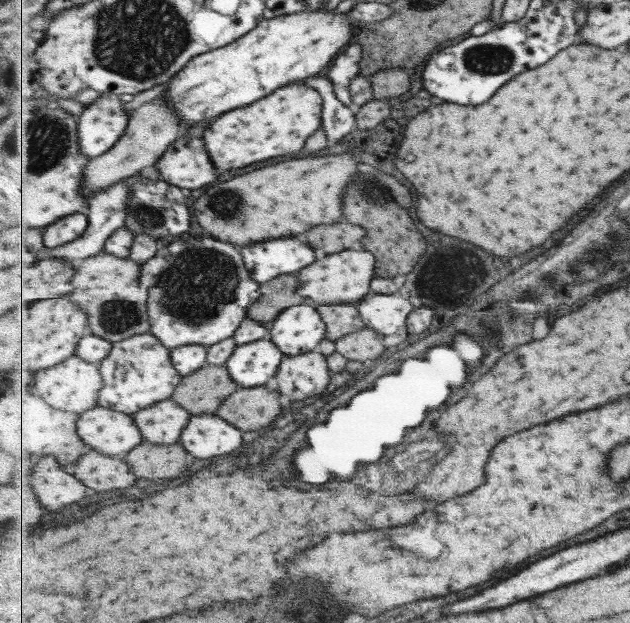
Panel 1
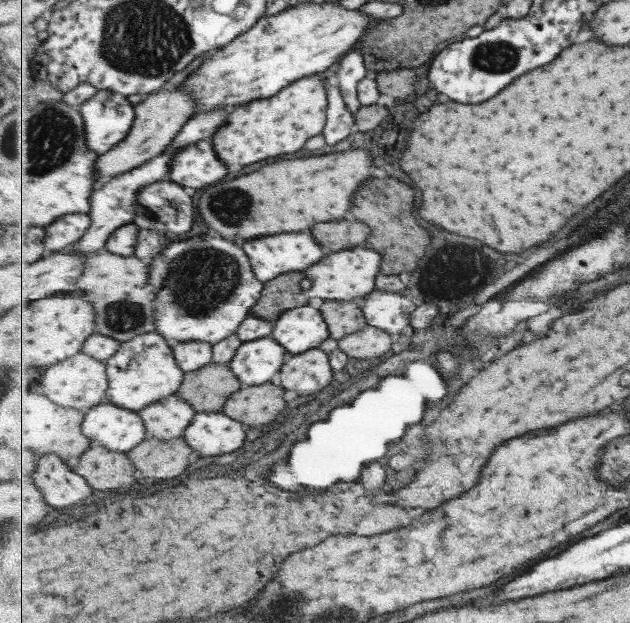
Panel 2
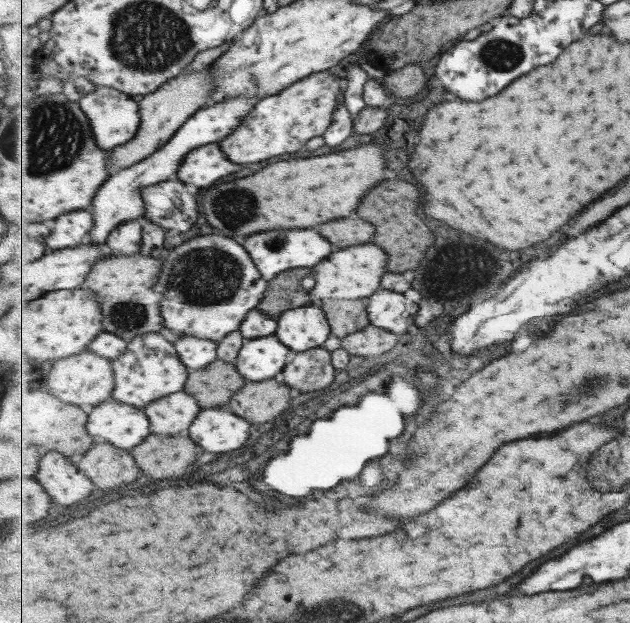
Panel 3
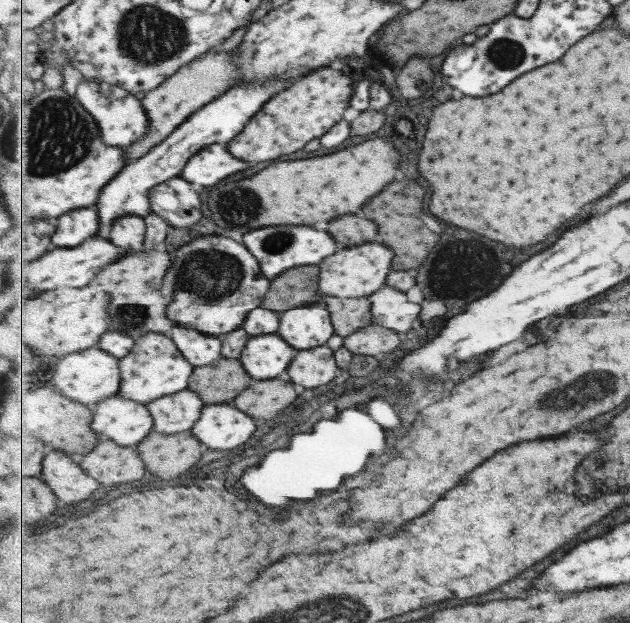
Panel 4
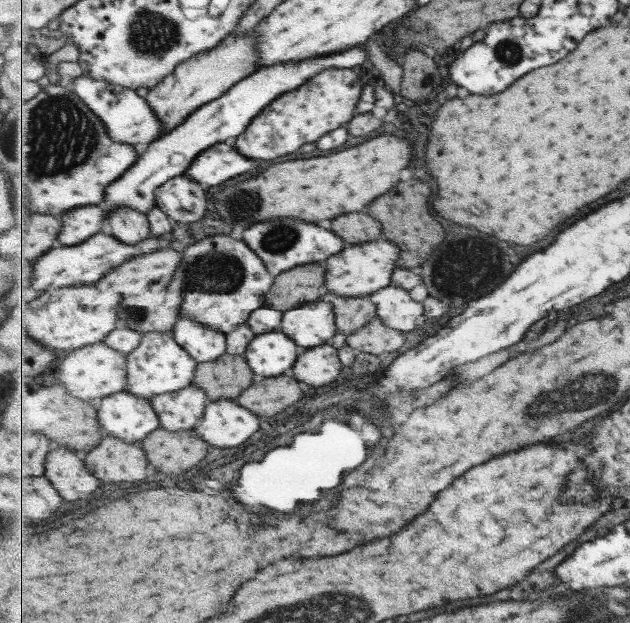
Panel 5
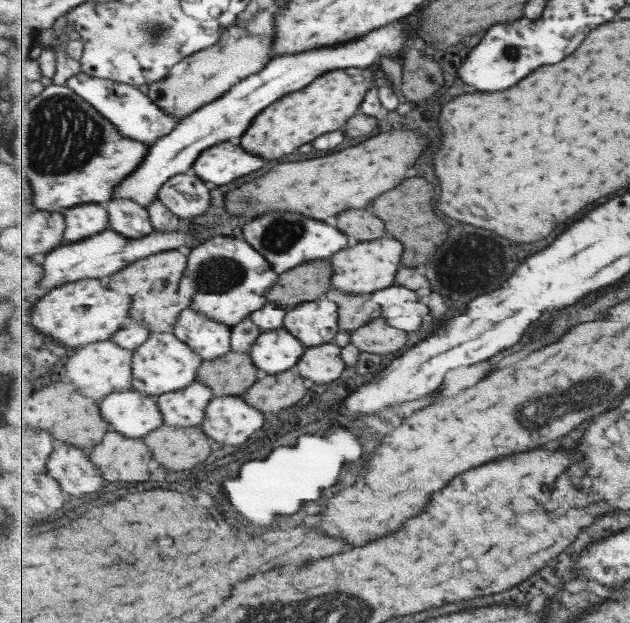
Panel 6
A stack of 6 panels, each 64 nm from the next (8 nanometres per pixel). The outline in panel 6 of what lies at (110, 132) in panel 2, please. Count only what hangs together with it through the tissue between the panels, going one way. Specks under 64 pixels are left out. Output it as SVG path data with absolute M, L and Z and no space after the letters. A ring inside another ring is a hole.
M80 72L72 76L66 85L113 122L125 138L133 138L139 142L152 145L161 137L171 134L173 129L181 122L181 118L176 118L176 116L172 116L172 114L163 110L149 94L145 95L137 87L129 84L115 82L107 78L97 78L94 75Z

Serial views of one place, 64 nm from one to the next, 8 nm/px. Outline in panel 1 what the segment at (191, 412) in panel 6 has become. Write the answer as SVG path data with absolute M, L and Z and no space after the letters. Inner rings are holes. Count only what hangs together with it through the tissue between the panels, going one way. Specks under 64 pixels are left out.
M171 398L133 415L135 423L142 429L144 440L157 445L180 444L182 432L192 416L185 406Z

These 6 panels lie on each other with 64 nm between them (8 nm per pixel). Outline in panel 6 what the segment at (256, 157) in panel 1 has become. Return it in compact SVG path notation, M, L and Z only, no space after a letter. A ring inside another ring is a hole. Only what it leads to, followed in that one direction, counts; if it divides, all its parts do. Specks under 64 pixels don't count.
M335 69L322 73L303 90L288 94L280 98L275 104L267 107L253 122L251 130L241 138L243 146L251 150L251 154L259 154L263 158L281 158L293 154L307 142L312 143L315 138L331 131L341 130L347 120L360 112L370 88L375 84L375 69Z

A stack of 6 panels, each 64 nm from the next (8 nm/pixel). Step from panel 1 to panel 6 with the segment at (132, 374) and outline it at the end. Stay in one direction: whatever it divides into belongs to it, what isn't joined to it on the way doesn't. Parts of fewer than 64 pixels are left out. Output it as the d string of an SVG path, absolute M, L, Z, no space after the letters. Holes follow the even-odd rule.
M152 332L148 339L134 350L134 383L133 391L157 396L187 389L194 385L202 369L203 357L197 354L189 343L177 338L175 333Z

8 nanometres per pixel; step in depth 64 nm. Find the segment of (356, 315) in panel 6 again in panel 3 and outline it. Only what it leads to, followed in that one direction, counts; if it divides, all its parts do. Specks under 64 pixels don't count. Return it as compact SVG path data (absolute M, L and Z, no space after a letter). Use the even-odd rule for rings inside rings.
M323 298L320 301L331 334L339 339L370 325L366 299Z

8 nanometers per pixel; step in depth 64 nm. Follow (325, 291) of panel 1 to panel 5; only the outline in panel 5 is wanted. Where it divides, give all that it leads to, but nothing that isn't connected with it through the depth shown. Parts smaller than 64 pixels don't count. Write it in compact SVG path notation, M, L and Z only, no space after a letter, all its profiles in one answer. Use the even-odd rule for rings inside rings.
M381 238L377 241L346 246L339 254L329 257L323 265L326 267L326 287L331 294L339 296L372 295L378 290L387 288L393 282L394 270L397 268L398 258L402 254L401 247L389 239Z

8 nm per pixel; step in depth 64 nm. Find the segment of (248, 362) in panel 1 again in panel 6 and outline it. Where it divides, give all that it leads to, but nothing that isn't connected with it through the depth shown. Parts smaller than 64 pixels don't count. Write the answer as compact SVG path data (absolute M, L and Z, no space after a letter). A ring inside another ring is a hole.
M283 326L261 333L249 353L254 356L255 364L259 366L262 375L269 375L293 368L302 361L306 348L298 335Z

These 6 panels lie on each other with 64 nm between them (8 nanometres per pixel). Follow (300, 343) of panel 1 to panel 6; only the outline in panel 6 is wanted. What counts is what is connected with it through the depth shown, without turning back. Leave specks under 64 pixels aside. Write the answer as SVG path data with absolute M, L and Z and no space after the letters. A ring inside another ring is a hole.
M315 300L288 311L284 327L298 335L307 347L333 342L339 330L339 305L331 300Z

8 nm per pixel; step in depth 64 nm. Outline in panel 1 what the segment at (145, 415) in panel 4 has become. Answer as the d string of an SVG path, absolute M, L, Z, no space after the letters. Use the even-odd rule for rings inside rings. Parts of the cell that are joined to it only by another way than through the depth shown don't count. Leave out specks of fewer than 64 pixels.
M98 405L80 415L78 433L90 449L107 456L124 456L144 441L133 415Z

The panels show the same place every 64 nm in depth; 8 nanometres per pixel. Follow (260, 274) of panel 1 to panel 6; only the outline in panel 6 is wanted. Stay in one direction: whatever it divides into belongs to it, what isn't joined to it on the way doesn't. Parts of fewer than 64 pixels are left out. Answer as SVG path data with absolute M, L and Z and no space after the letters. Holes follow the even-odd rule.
M269 212L257 218L255 222L245 226L245 239L251 242L255 250L266 255L274 271L280 275L309 261L329 259L350 244L350 238L345 236L339 228L327 226L321 220L313 220L293 212L273 212L273 214ZM271 226L273 226L273 236L271 236Z

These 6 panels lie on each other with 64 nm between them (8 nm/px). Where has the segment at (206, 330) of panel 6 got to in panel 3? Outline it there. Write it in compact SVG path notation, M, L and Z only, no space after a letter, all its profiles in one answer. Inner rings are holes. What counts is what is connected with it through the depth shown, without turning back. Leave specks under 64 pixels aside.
M177 336L173 340L189 372L202 370L219 360L218 342L198 336Z

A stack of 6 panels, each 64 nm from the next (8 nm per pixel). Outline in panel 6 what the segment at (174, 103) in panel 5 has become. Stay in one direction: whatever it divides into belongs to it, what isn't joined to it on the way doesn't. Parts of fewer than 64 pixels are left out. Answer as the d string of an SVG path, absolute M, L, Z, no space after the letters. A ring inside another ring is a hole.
M267 8L267 9L258 10L255 14L253 14L253 18L252 19L250 19L250 20L248 20L246 22L242 22L240 24L240 26L236 26L236 22L239 22L239 20L237 19L237 21L235 21L235 25L233 25L229 29L227 29L227 31L225 31L225 33L222 34L222 37L216 42L215 45L210 46L209 49L200 50L198 53L192 54L190 57L184 58L181 62L179 62L178 65L175 65L174 68L171 69L169 77L165 77L162 81L154 82L152 85L149 85L148 94L150 95L150 97L153 99L153 101L155 103L158 103L158 105L162 107L163 110L166 110L166 112L168 112L169 114L172 114L172 116L176 116L176 118L181 118L181 119L183 117L189 116L191 113L194 113L196 110L201 109L202 106L209 105L210 102L217 101L218 98L221 98L221 96L223 96L223 94L229 93L230 90L233 89L233 86L237 85L238 82L241 82L242 80L245 80L245 78L250 77L251 75L257 74L261 69L265 69L266 66L270 64L271 60L273 60L275 57L277 57L276 54L274 54L274 42L277 41L277 30L276 30L277 17L278 16L276 14L275 8Z

